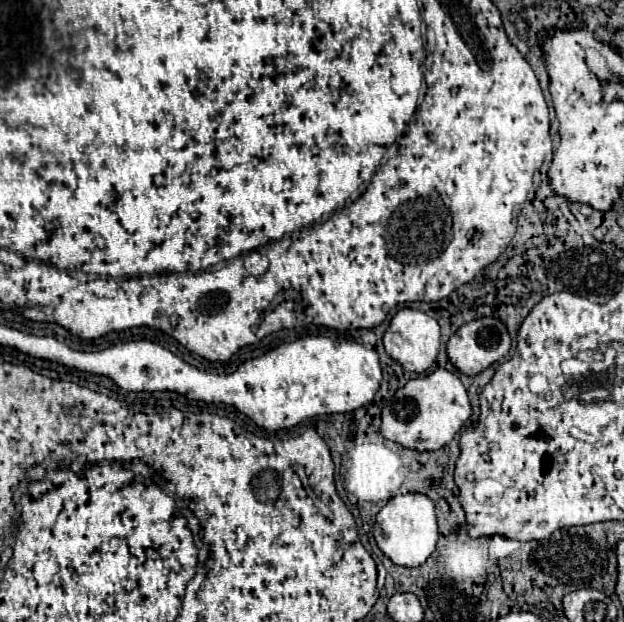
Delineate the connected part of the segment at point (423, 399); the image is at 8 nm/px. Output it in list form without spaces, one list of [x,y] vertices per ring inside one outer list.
[[[437,368],[427,376],[409,380],[395,392],[395,396],[383,408],[381,434],[387,440],[393,440],[411,450],[439,450],[461,430],[469,416],[471,404],[465,386],[453,372]]]

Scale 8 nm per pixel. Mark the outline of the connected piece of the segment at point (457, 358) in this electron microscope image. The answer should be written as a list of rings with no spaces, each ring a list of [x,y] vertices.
[[[479,318],[473,322],[463,324],[447,342],[447,354],[449,360],[455,364],[455,368],[467,376],[475,376],[489,368],[493,362],[499,362],[511,348],[511,338],[505,328],[505,324],[499,318]]]

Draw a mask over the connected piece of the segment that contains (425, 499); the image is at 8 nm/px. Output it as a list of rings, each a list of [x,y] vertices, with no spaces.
[[[409,492],[409,494],[399,494],[391,498],[381,512],[377,514],[377,522],[373,528],[377,546],[381,552],[391,558],[393,564],[397,566],[421,566],[435,550],[439,532],[437,532],[437,516],[435,516],[435,504],[429,496],[419,494],[419,492]]]

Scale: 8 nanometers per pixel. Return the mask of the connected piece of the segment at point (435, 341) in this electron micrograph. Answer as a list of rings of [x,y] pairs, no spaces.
[[[403,308],[399,310],[385,336],[383,336],[383,344],[385,344],[385,352],[397,360],[407,372],[425,372],[437,358],[437,352],[439,352],[439,338],[441,338],[441,332],[439,332],[439,324],[435,318],[431,318],[429,314],[421,312],[421,310],[413,310],[413,308]]]

